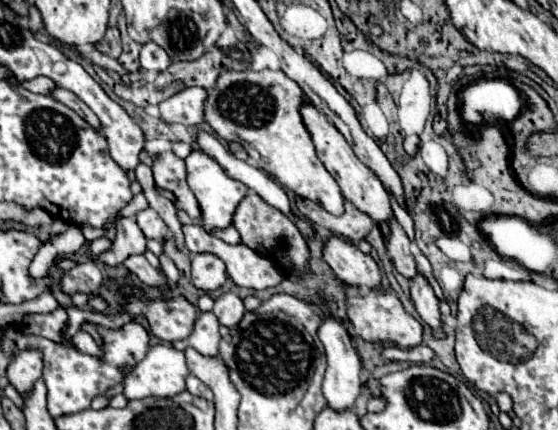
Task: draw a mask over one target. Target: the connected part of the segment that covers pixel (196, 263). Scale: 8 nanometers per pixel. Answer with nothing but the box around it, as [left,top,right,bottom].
[192,253,226,291]

